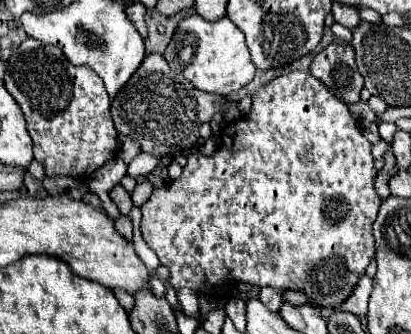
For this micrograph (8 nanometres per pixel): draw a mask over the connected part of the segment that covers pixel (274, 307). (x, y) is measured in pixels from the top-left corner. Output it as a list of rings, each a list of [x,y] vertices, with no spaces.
[[[262,287],[258,293],[258,299],[272,311],[278,313],[282,307],[282,293],[280,291],[272,291],[272,287]]]

